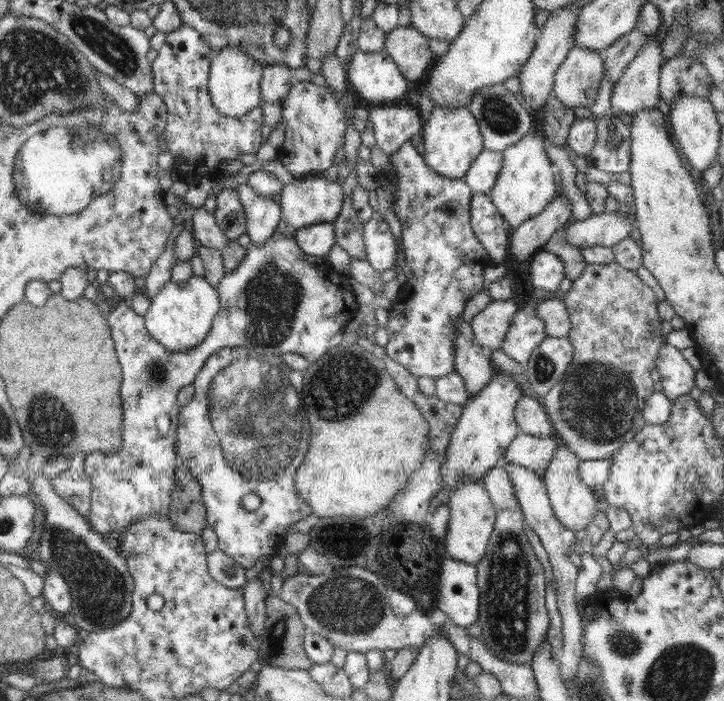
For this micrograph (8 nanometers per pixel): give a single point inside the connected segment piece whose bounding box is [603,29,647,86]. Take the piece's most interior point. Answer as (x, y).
(617, 57)

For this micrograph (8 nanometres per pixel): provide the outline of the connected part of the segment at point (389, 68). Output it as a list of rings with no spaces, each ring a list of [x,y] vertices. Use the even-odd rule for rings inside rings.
[[[357,50],[346,62],[347,79],[352,93],[372,103],[398,102],[410,88],[394,60],[382,51]]]

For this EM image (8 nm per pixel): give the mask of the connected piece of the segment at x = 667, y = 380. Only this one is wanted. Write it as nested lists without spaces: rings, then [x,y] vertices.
[[[671,344],[660,346],[655,365],[661,376],[661,391],[673,403],[679,396],[689,394],[694,388],[696,370],[675,346]]]

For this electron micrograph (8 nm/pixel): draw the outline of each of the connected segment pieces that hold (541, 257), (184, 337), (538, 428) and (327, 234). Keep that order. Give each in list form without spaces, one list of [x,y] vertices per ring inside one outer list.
[[[540,250],[532,257],[530,274],[534,288],[557,292],[565,279],[564,263],[555,254]]]
[[[192,275],[184,282],[168,281],[151,299],[148,312],[143,315],[148,334],[166,350],[184,352],[198,346],[210,332],[214,317],[220,310],[220,299],[214,285],[205,277]]]
[[[522,395],[516,402],[514,414],[522,433],[537,437],[554,436],[547,412],[542,403],[534,397]]]
[[[316,223],[295,230],[296,244],[310,256],[325,258],[335,245],[333,223]]]

